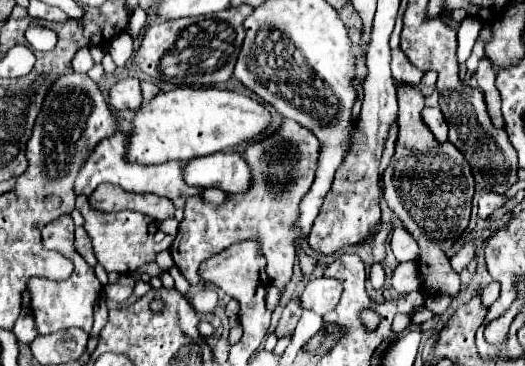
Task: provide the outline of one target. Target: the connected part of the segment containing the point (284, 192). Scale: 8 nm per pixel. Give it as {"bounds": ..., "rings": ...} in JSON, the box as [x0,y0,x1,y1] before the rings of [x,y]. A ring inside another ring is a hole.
{"bounds":[169,120,319,290],"rings":[[[283,120],[281,126],[267,138],[251,142],[243,148],[243,158],[251,170],[251,186],[247,192],[229,194],[223,204],[209,204],[203,196],[191,196],[185,202],[185,218],[169,248],[175,266],[191,282],[201,286],[199,266],[211,256],[223,252],[235,242],[255,238],[267,258],[267,276],[271,284],[285,290],[293,276],[295,262],[295,222],[299,218],[299,202],[309,192],[319,156],[319,140],[293,120]]]}

